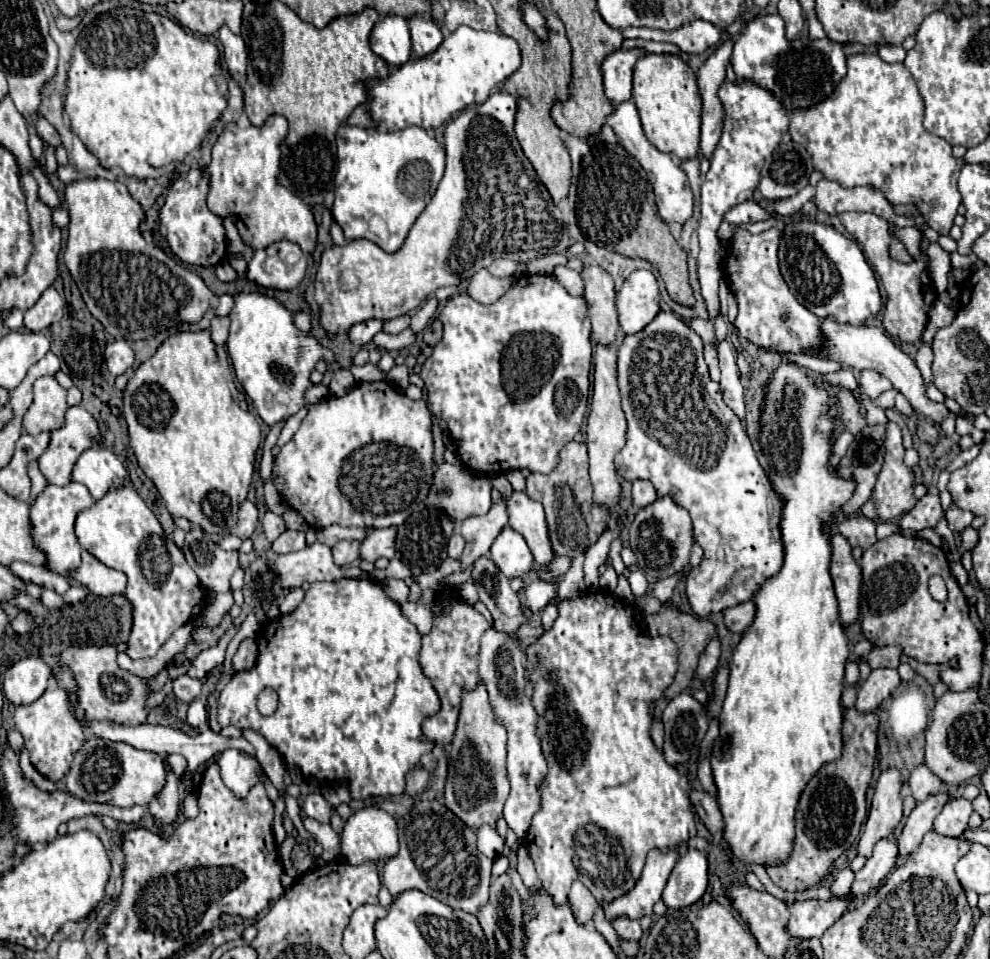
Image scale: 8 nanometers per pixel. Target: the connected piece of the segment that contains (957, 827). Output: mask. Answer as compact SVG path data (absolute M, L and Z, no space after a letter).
M954 798L944 804L942 812L934 820L934 832L940 836L960 836L968 828L972 814L972 802L966 798Z

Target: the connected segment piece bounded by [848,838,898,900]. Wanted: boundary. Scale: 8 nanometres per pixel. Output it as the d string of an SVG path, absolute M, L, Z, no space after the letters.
M892 838L880 840L874 846L872 858L864 864L862 870L858 870L848 896L852 896L856 900L856 898L870 894L874 888L878 888L882 884L882 880L886 878L886 874L896 866L896 858L898 858L896 842Z

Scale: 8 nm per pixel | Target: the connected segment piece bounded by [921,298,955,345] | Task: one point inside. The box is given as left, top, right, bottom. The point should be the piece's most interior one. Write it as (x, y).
(940, 316)

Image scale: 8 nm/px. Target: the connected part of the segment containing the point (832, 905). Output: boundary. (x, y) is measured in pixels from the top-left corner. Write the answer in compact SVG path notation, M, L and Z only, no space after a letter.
M796 900L792 904L788 904L790 908L790 922L788 922L788 932L794 938L820 938L848 908L850 908L850 900Z

